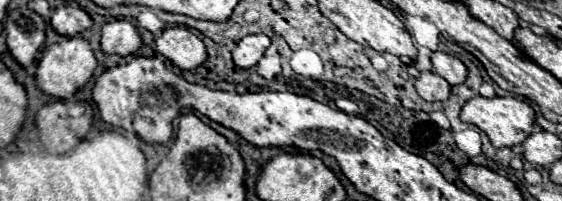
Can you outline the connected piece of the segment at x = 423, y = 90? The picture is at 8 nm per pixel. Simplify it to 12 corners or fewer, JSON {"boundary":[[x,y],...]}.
{"boundary":[[432,71],[414,79],[418,95],[426,101],[444,101],[448,81]]}

